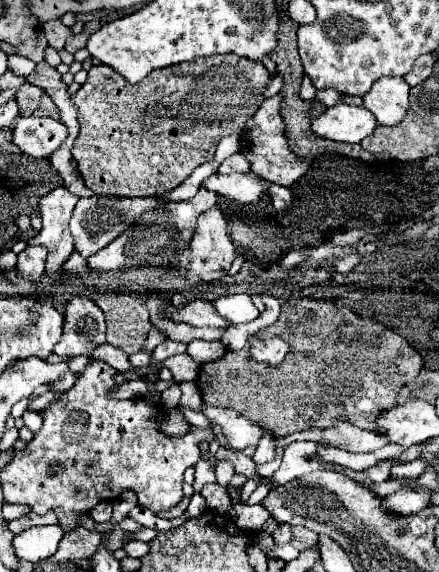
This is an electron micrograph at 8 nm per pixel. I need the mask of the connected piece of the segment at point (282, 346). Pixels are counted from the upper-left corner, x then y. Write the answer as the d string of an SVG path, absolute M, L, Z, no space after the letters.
M250 337L250 347L252 347L252 355L256 361L264 361L272 367L280 365L284 355L290 351L290 345L284 343L282 339L274 337L274 339L254 339Z

